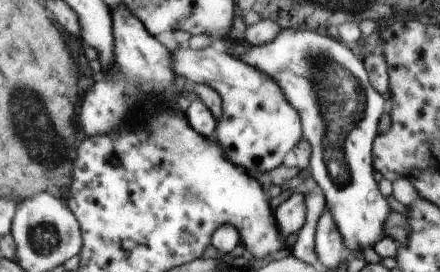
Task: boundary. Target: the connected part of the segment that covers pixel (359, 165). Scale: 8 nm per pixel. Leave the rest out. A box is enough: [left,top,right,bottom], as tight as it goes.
[239,29,392,253]

